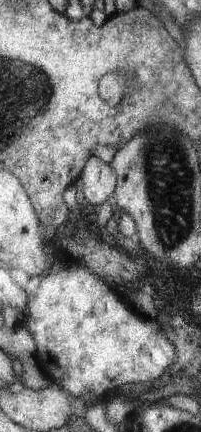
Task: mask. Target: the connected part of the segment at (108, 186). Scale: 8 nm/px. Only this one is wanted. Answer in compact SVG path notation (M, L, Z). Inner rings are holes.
M88 158L82 170L82 178L78 184L78 196L84 198L86 204L96 206L104 204L116 190L116 174L110 164L100 158Z

